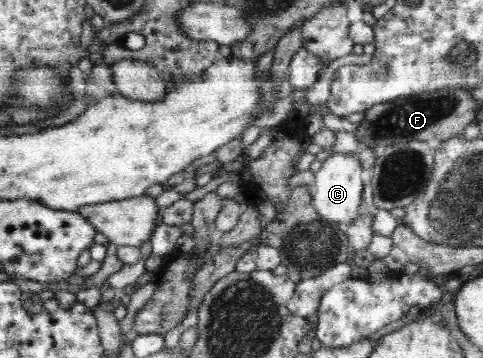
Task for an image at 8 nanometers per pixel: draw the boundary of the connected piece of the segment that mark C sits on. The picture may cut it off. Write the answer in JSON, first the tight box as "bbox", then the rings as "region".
{"bbox":[312,154,364,227],"region":[[[333,154],[323,162],[319,172],[315,173],[315,196],[312,200],[319,217],[329,222],[337,222],[345,227],[360,218],[364,184],[361,180],[363,167],[355,158]]]}

